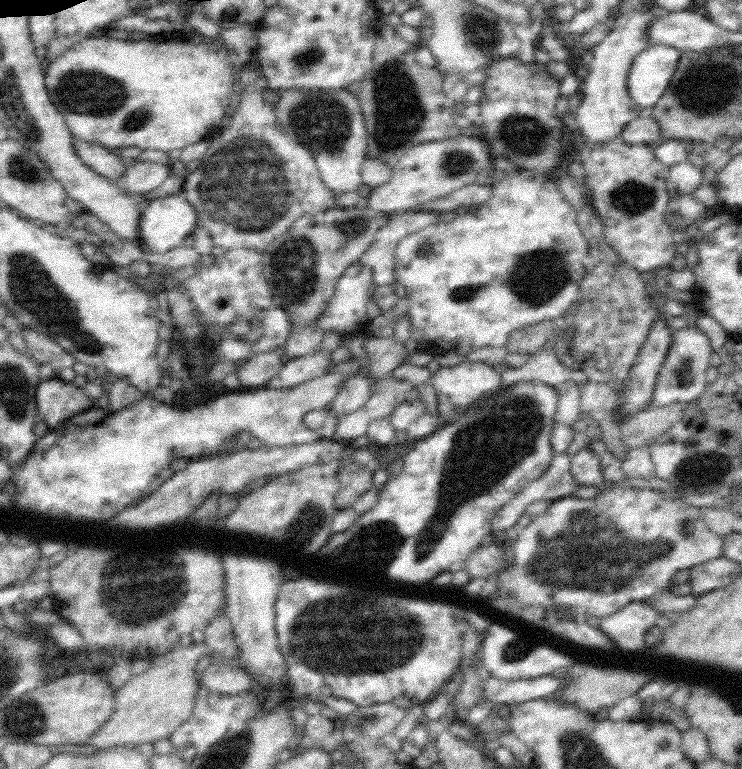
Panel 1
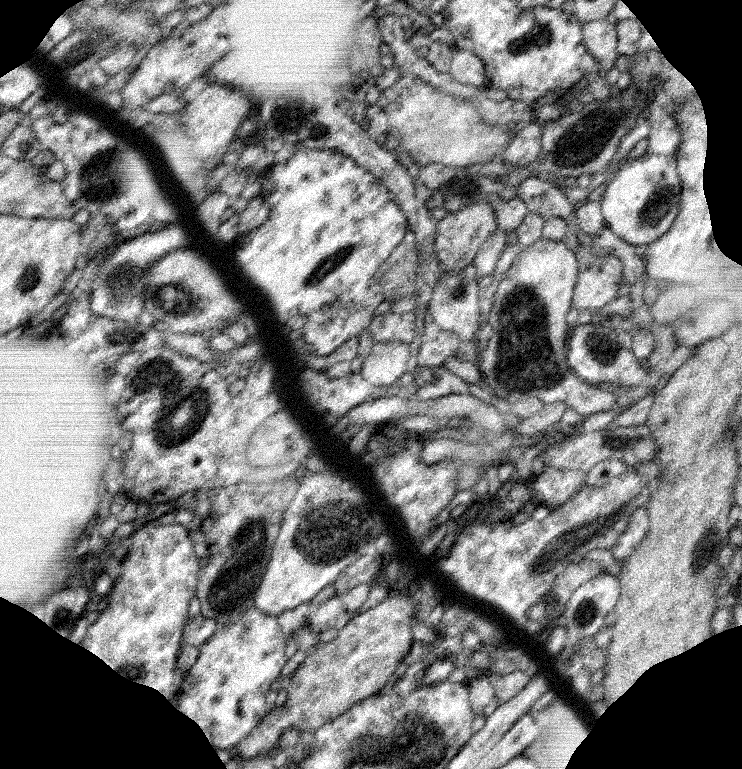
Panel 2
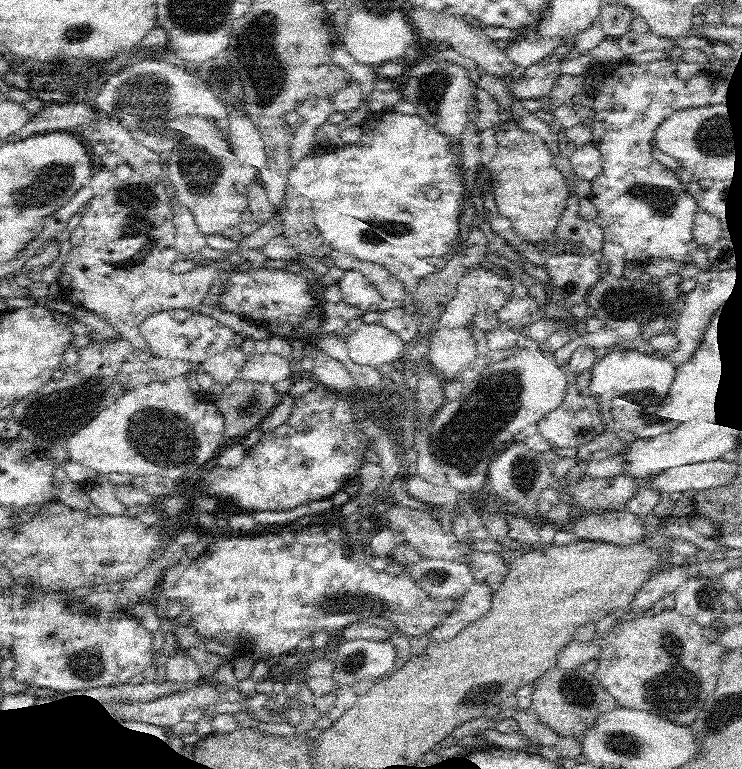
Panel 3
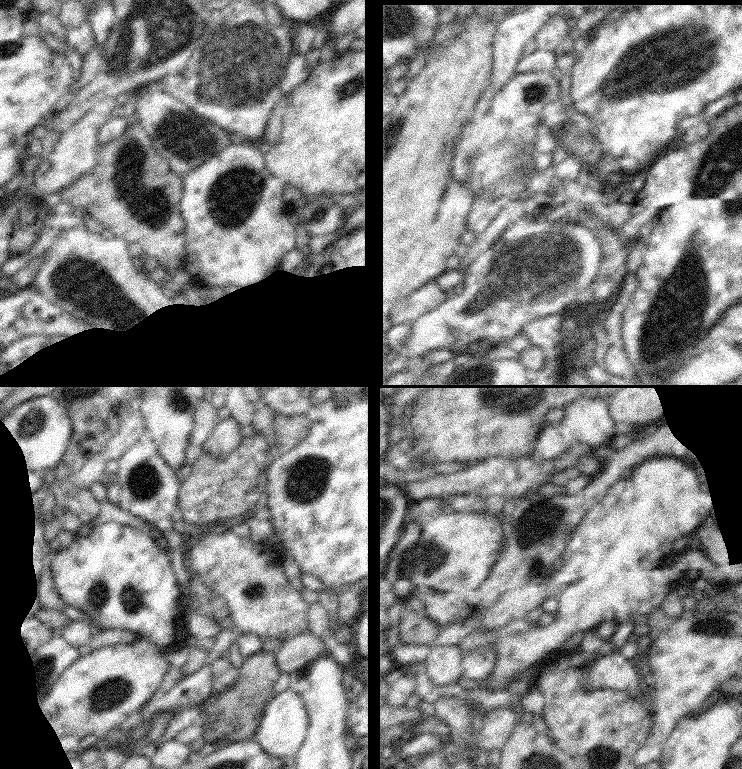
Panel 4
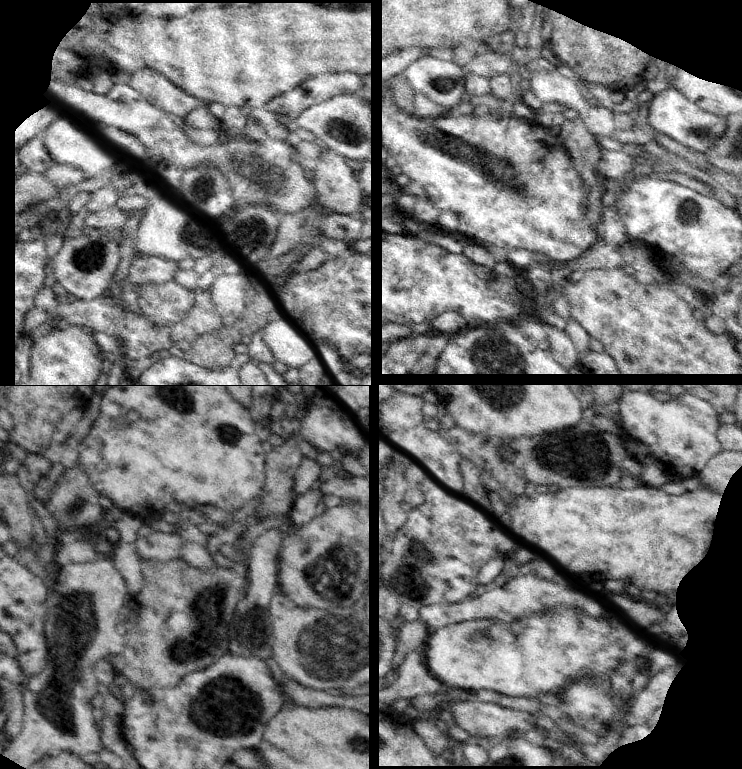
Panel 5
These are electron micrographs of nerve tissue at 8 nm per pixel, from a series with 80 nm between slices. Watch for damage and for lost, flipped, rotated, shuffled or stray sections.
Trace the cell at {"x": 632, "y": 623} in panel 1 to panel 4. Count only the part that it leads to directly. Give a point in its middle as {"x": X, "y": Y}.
{"x": 456, "y": 205}

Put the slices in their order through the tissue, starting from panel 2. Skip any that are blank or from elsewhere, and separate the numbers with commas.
2, 3, 5, 4, 1

